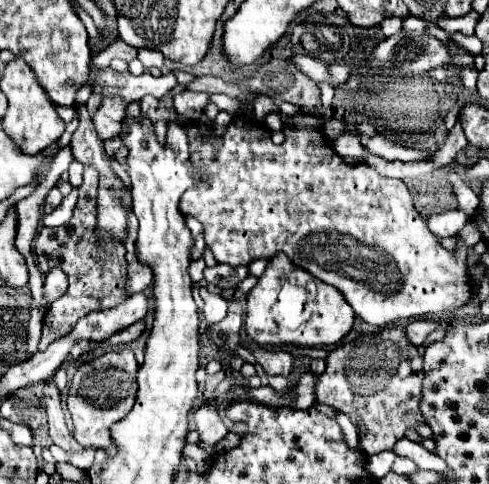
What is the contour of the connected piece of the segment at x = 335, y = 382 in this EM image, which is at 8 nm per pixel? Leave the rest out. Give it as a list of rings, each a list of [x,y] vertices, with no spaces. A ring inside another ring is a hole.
[[[387,327],[375,335],[361,335],[347,345],[339,345],[327,355],[327,369],[317,381],[317,399],[351,415],[351,421],[359,431],[359,447],[367,455],[375,455],[385,447],[393,447],[409,427],[413,429],[417,421],[423,421],[423,415],[419,413],[421,383],[423,357],[417,353],[417,347],[403,337],[403,327]]]

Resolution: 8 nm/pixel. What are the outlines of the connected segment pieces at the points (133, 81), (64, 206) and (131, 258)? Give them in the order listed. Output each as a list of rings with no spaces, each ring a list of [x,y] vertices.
[[[109,67],[109,69],[91,69],[85,83],[91,85],[93,93],[99,93],[103,97],[121,97],[125,103],[133,103],[141,101],[145,95],[161,99],[177,85],[177,79],[173,73],[167,73],[163,77],[151,77],[149,73],[143,73],[135,77],[129,71],[119,73]]]
[[[72,188],[71,193],[64,197],[61,204],[50,214],[44,214],[43,224],[48,227],[58,227],[68,223],[73,215],[74,207],[78,200],[79,188]]]
[[[131,223],[131,227],[127,227],[127,241],[125,241],[125,249],[127,249],[127,283],[125,283],[125,287],[129,289],[127,291],[129,295],[133,295],[137,291],[145,291],[153,283],[151,269],[147,265],[139,263],[139,259],[137,259],[135,241],[137,241],[137,225]]]

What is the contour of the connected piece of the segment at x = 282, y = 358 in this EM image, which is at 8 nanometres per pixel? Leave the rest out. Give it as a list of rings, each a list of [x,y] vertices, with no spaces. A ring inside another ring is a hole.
[[[253,349],[253,355],[267,375],[289,375],[293,369],[293,357],[283,349]]]

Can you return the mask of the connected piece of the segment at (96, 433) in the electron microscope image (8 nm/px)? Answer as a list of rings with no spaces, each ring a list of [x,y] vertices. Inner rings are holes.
[[[131,349],[109,351],[77,369],[71,381],[67,407],[73,419],[73,437],[77,439],[79,445],[95,449],[111,449],[113,437],[109,427],[111,423],[123,419],[131,411],[131,405],[135,403],[137,369],[139,365]]]

